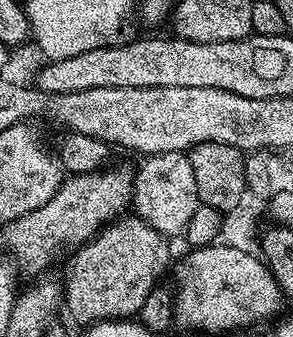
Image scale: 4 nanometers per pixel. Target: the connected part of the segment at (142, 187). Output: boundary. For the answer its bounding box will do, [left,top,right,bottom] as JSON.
[133,152,200,238]

